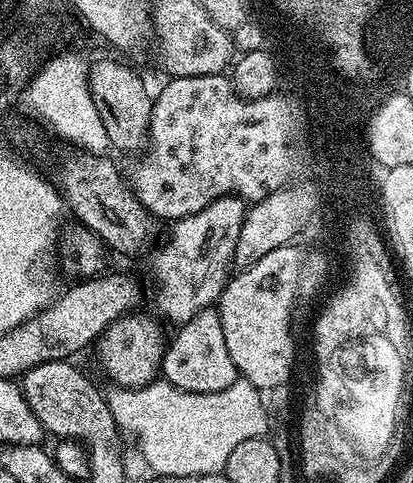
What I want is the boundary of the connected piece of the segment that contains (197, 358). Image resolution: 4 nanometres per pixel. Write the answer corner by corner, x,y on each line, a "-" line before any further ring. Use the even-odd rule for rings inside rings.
207,309
196,313
166,344
162,358
161,378
188,393
217,393
227,389
240,378
232,356
228,354
228,344
224,342
224,325
220,325
217,310

